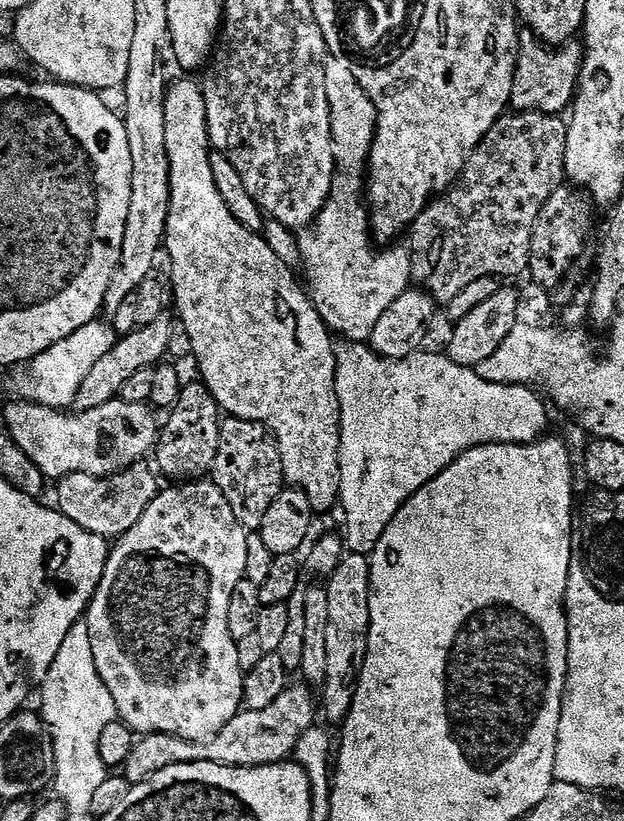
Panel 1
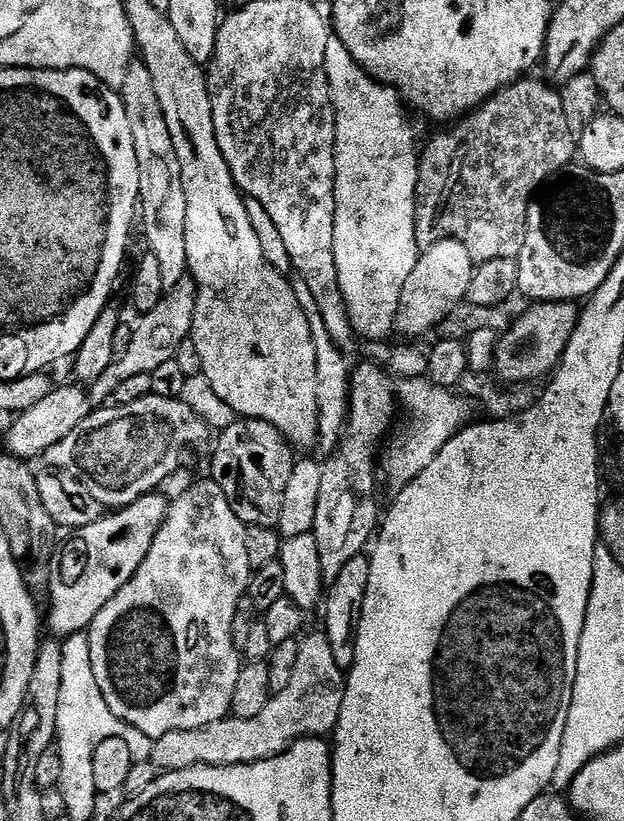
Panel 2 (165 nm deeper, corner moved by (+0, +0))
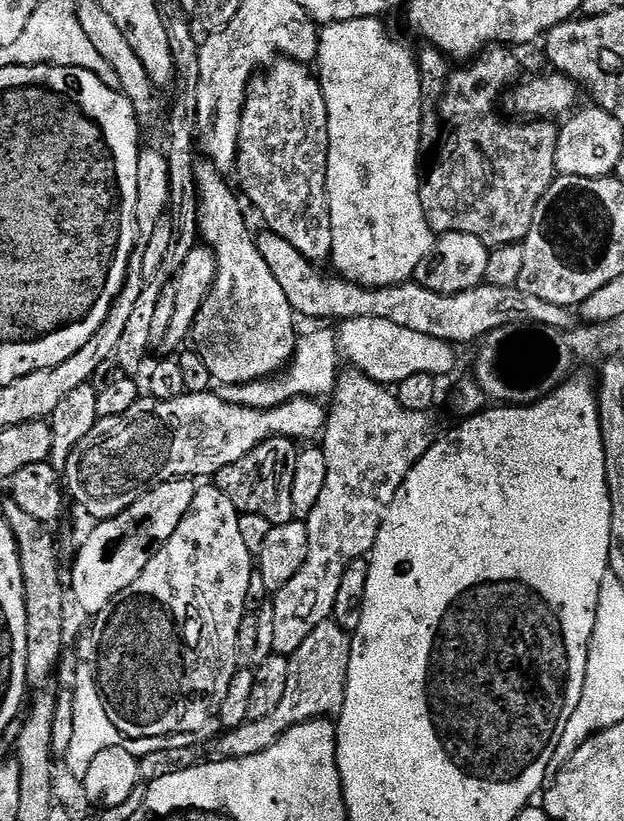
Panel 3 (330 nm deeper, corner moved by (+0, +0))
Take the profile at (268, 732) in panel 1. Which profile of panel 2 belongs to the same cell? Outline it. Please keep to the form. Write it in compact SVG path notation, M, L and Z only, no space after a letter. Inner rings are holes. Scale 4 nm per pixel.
M323 631L306 636L300 640L298 663L290 677L290 686L275 693L262 714L245 720L225 718L210 722L210 726L202 726L198 730L174 730L170 734L162 734L153 746L153 766L165 773L186 770L199 764L223 768L253 764L282 754L299 740L324 738L335 733L336 723L342 714L346 672L334 660L334 650Z

